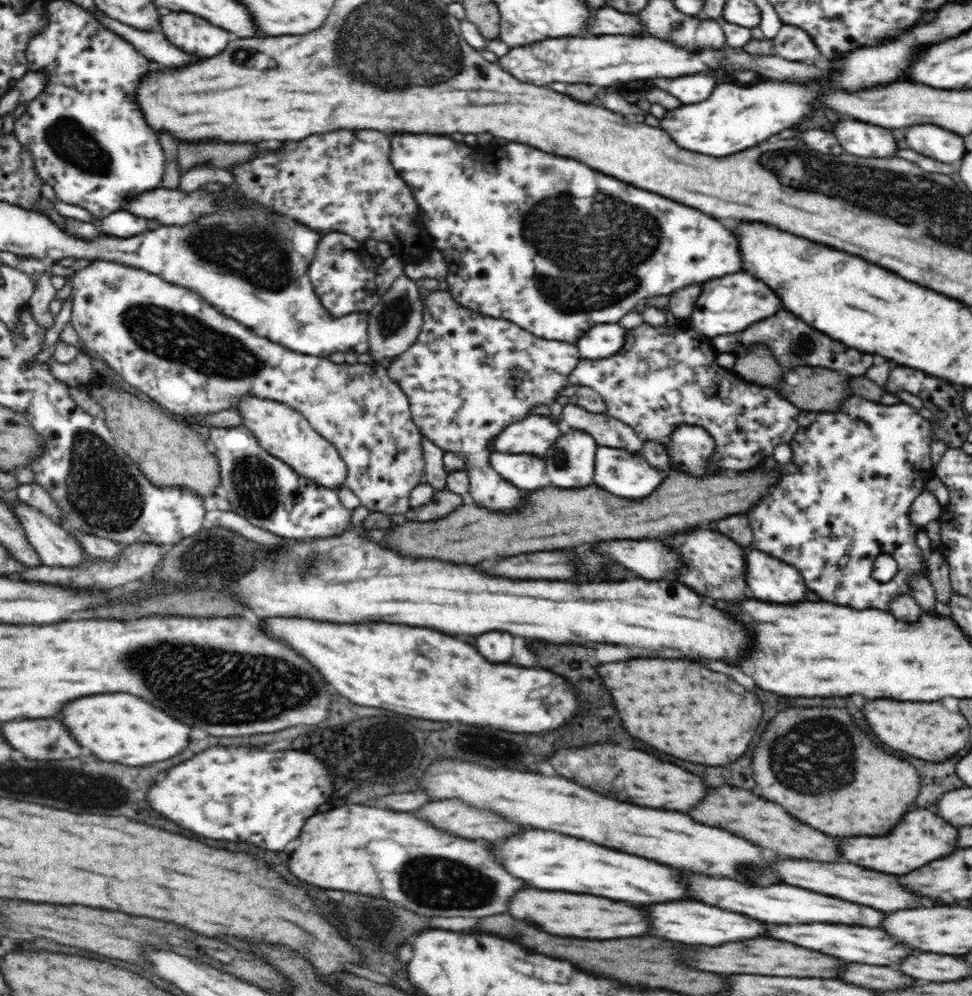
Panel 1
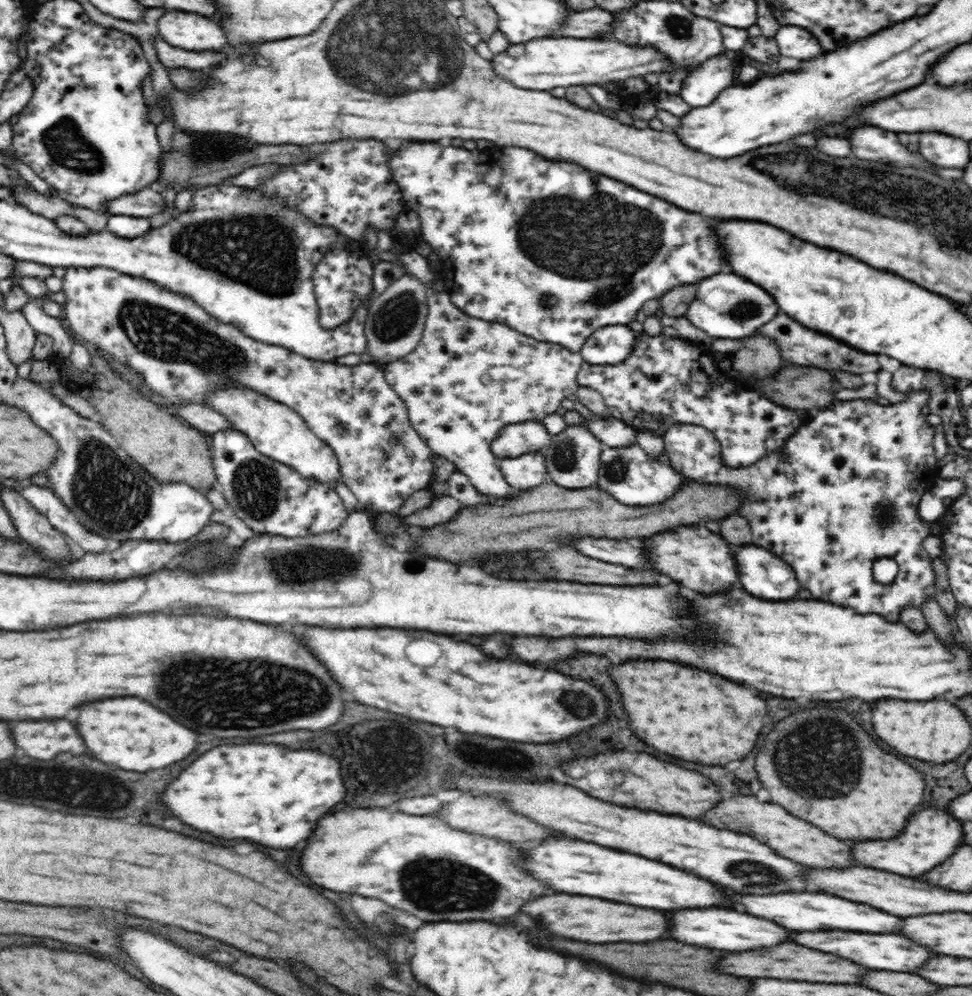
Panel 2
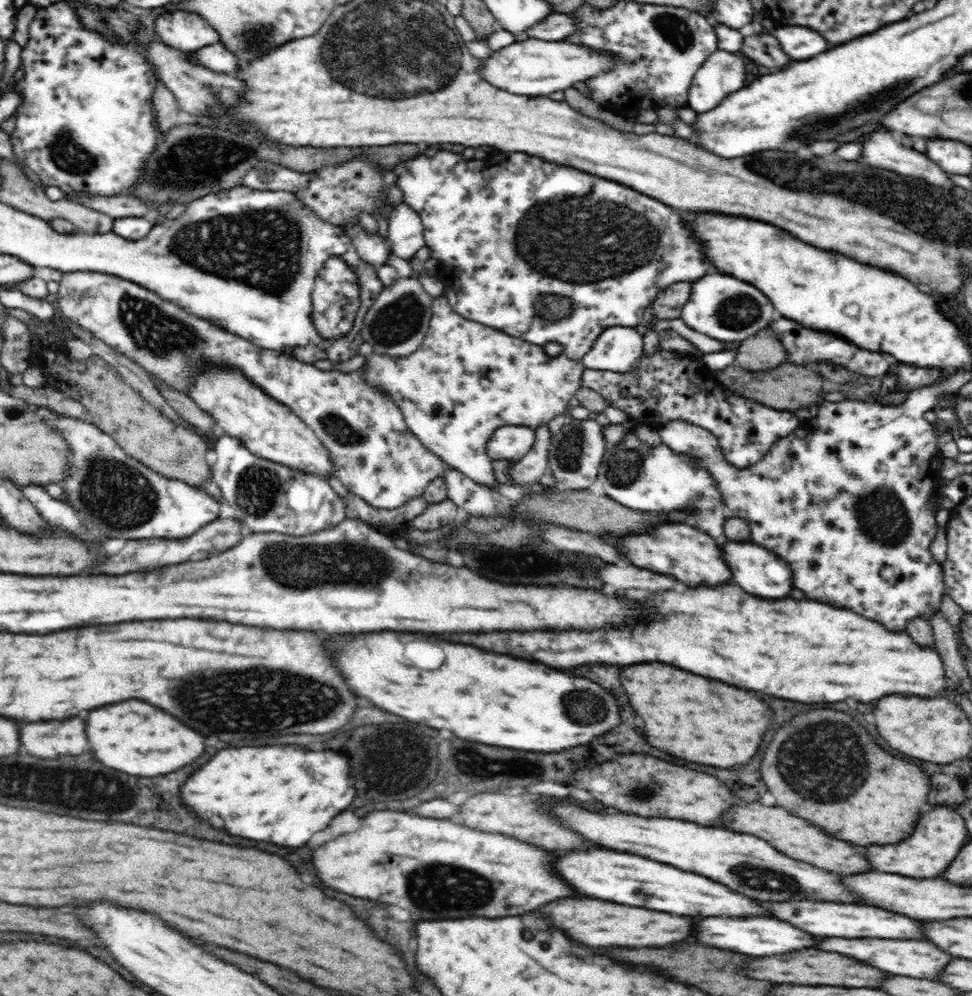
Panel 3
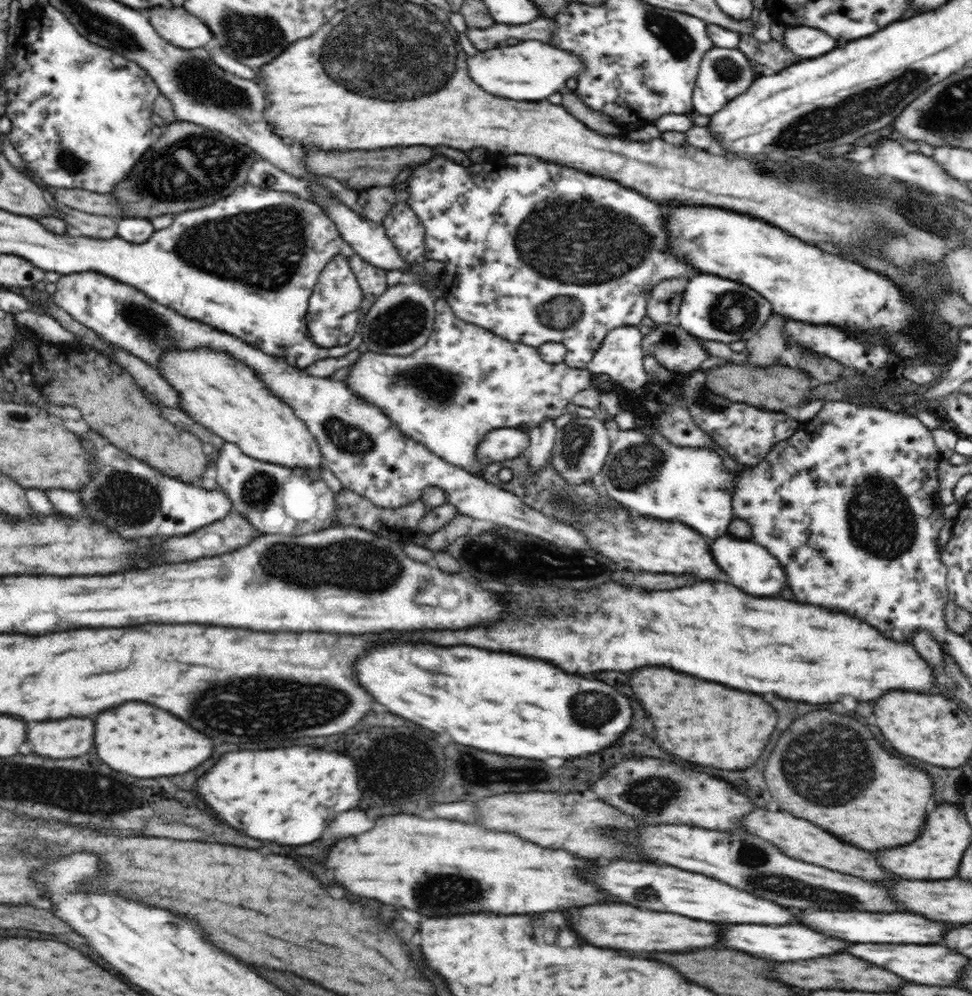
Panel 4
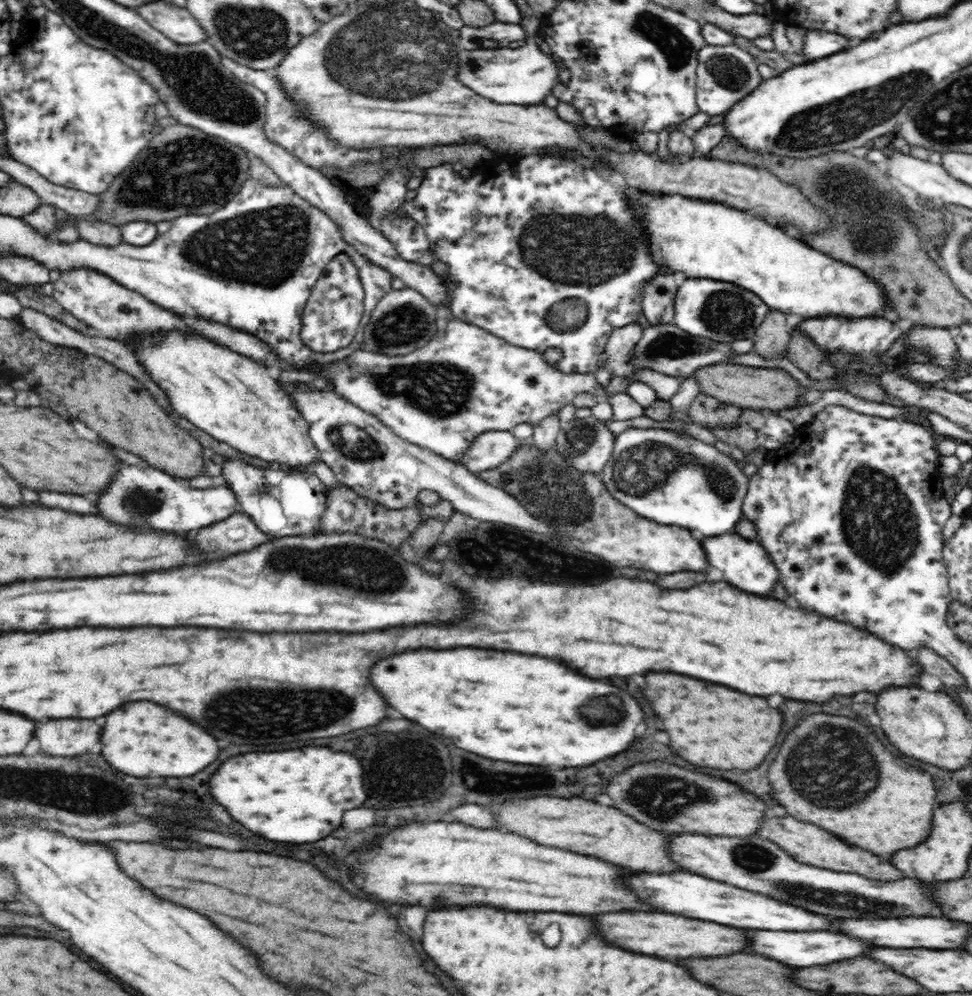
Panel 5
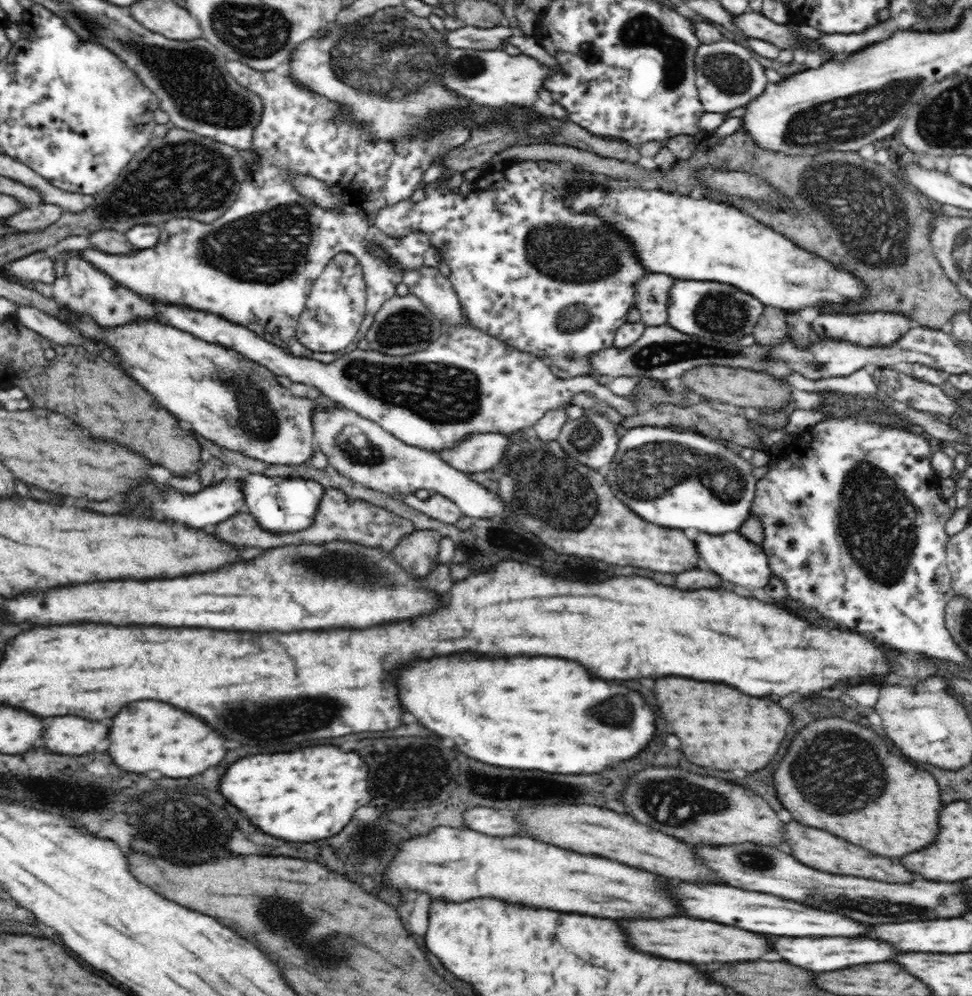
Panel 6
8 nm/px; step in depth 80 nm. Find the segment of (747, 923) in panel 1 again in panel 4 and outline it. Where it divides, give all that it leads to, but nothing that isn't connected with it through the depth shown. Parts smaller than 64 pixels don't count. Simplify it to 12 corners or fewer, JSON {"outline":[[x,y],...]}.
{"outline":[[720,924],[722,942],[776,962],[842,954],[806,926]]}

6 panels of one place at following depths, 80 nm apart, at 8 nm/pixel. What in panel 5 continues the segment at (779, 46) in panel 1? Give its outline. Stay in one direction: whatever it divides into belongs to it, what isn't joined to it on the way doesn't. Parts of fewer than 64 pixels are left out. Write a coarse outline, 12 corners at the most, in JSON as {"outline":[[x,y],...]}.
{"outline":[[809,29],[802,54],[811,61],[855,42],[838,33]]}

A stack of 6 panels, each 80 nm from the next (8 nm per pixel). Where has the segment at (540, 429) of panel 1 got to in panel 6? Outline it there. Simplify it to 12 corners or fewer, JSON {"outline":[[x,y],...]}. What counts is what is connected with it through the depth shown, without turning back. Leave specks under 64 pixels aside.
{"outline":[[509,435],[464,437],[437,455],[462,472],[498,465]]}

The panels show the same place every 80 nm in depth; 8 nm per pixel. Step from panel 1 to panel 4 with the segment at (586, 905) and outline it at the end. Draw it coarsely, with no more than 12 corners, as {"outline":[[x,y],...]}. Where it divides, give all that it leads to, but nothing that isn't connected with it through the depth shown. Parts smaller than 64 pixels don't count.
{"outline":[[626,904],[564,914],[600,948],[714,948],[712,922]]}

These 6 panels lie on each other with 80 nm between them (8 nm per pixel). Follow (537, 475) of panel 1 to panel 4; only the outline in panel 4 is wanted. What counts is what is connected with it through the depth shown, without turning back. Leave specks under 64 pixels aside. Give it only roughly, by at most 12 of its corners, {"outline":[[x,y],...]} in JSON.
{"outline":[[553,419],[528,430],[528,469],[550,460],[557,429]]}

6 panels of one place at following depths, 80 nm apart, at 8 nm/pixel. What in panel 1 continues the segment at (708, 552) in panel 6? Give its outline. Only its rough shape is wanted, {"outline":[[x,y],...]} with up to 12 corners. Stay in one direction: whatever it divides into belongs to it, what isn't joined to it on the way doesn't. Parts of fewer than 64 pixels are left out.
{"outline":[[746,547],[746,582],[762,602],[802,602],[800,571]]}

